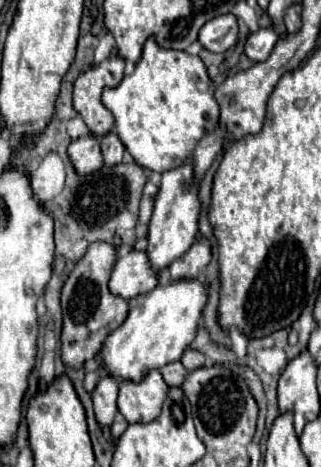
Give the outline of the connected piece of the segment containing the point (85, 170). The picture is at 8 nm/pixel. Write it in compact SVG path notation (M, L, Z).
M85 135L77 141L73 141L69 145L67 155L69 155L69 161L71 161L71 165L79 177L91 175L103 167L99 139L93 135Z

